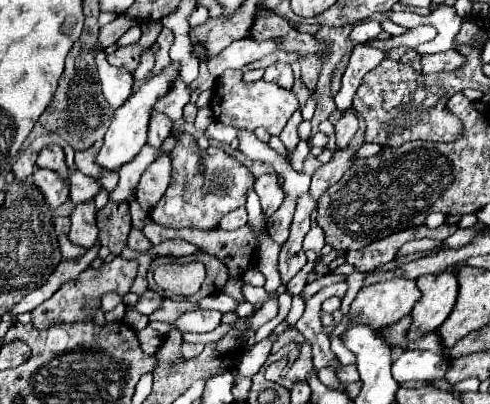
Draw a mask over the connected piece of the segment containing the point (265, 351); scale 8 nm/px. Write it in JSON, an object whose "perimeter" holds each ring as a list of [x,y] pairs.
{"perimeter":[[[267,338],[263,342],[247,348],[243,352],[243,358],[241,358],[239,366],[237,366],[237,376],[235,378],[253,376],[257,370],[261,370],[261,366],[265,364],[265,360],[267,360],[267,356],[271,352],[271,346],[273,346],[273,342],[271,342],[271,338]]]}

